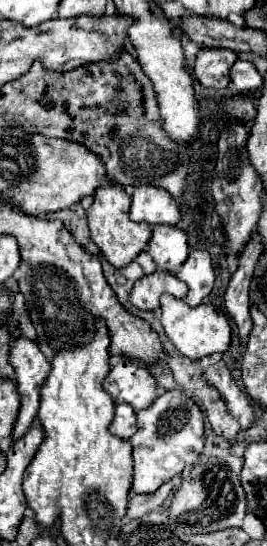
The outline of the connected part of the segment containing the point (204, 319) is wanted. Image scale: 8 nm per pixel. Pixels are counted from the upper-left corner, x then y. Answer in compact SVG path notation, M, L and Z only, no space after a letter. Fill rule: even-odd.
M162 295L160 299L160 321L168 335L168 339L174 343L178 353L182 353L188 359L202 359L212 353L224 353L230 347L230 323L226 315L214 307L214 305L198 305L190 307L182 299L174 299L172 295Z

